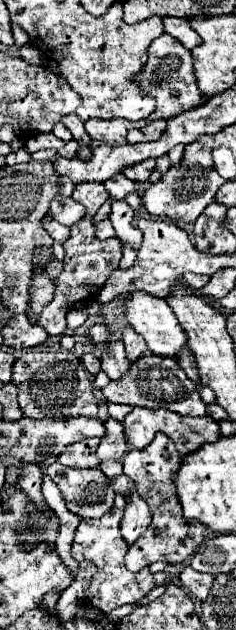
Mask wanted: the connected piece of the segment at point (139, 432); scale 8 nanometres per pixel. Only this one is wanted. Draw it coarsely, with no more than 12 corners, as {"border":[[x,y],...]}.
{"border":[[133,407],[123,421],[127,441],[145,449],[155,433],[173,437],[181,455],[219,437],[211,415],[181,417]]}

